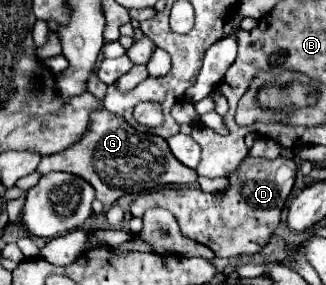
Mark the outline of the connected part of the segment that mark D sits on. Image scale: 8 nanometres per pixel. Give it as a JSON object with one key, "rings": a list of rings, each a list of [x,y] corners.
{"rings":[[[246,157],[240,167],[230,175],[230,187],[224,189],[224,197],[214,201],[212,193],[204,193],[200,189],[160,189],[154,193],[140,195],[132,201],[130,213],[134,217],[142,217],[144,211],[152,207],[168,209],[178,225],[180,231],[210,247],[216,257],[236,257],[242,253],[258,253],[268,243],[270,235],[274,233],[276,225],[280,223],[280,213],[286,203],[286,197],[292,191],[296,179],[296,163],[288,157],[276,159],[252,159]]]}

